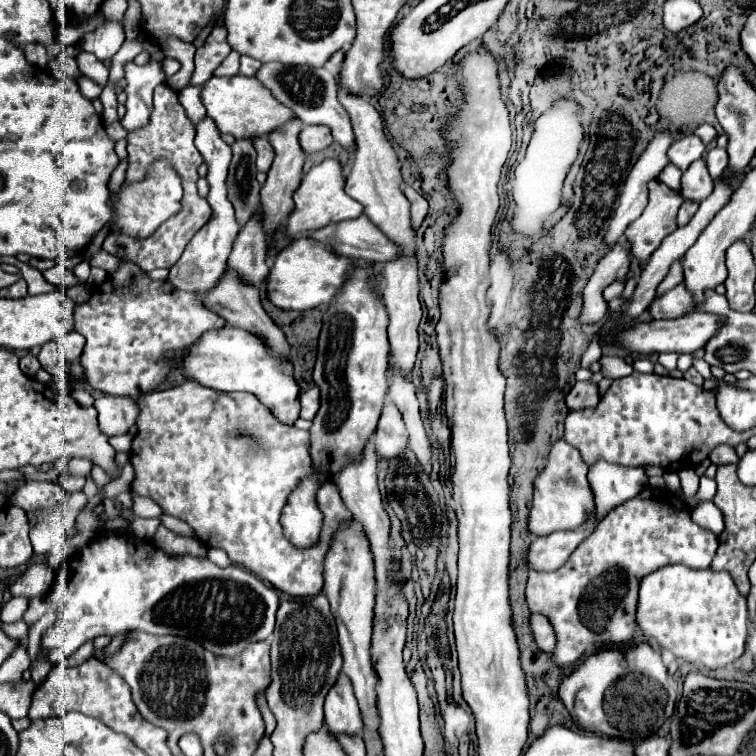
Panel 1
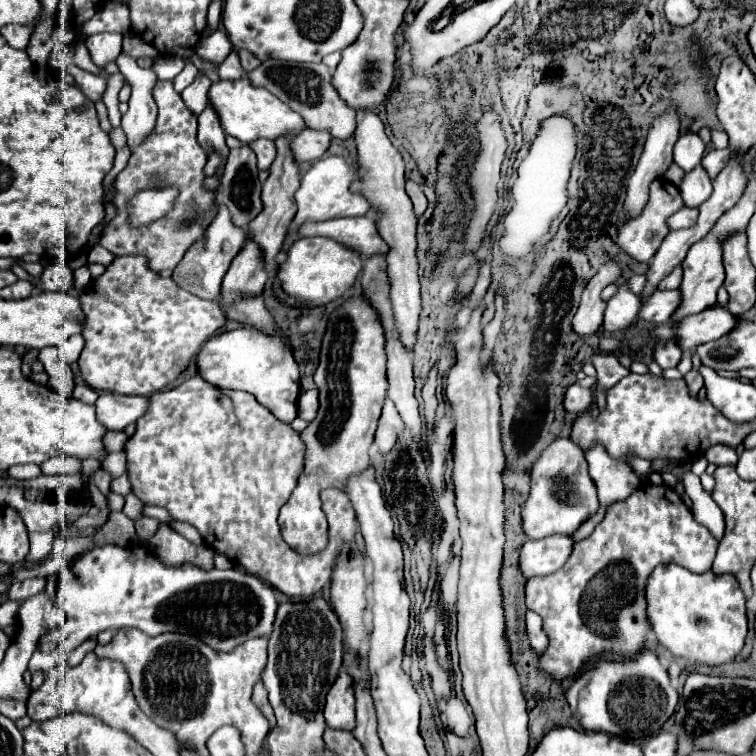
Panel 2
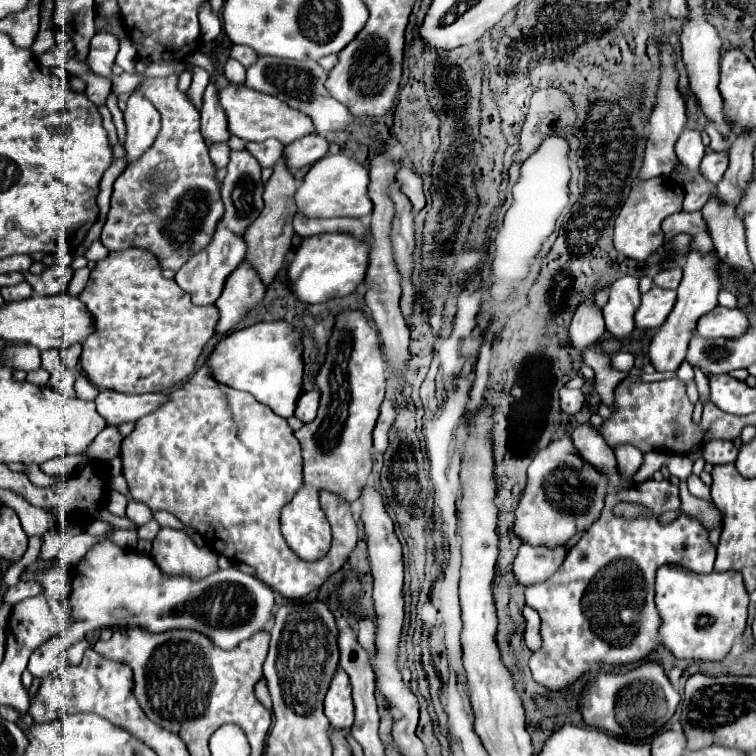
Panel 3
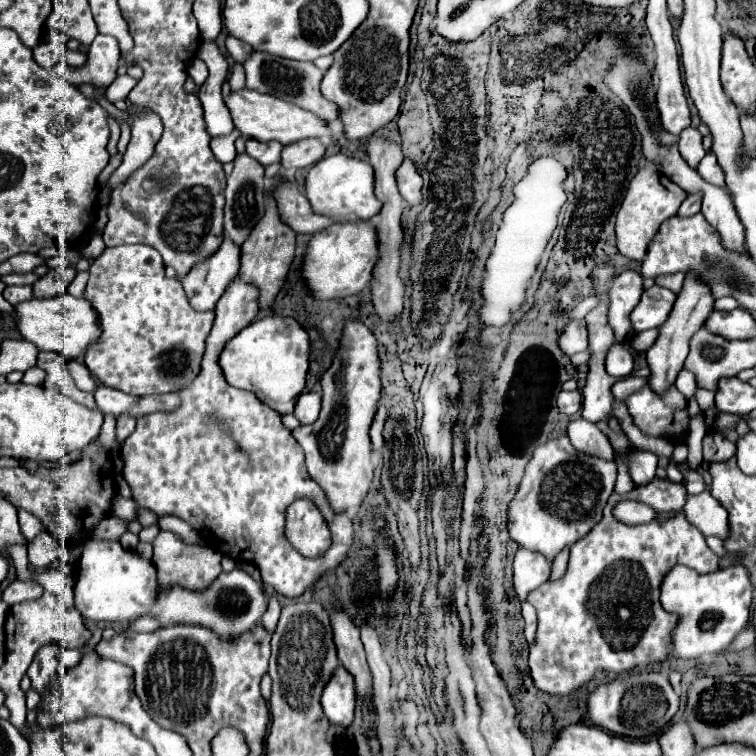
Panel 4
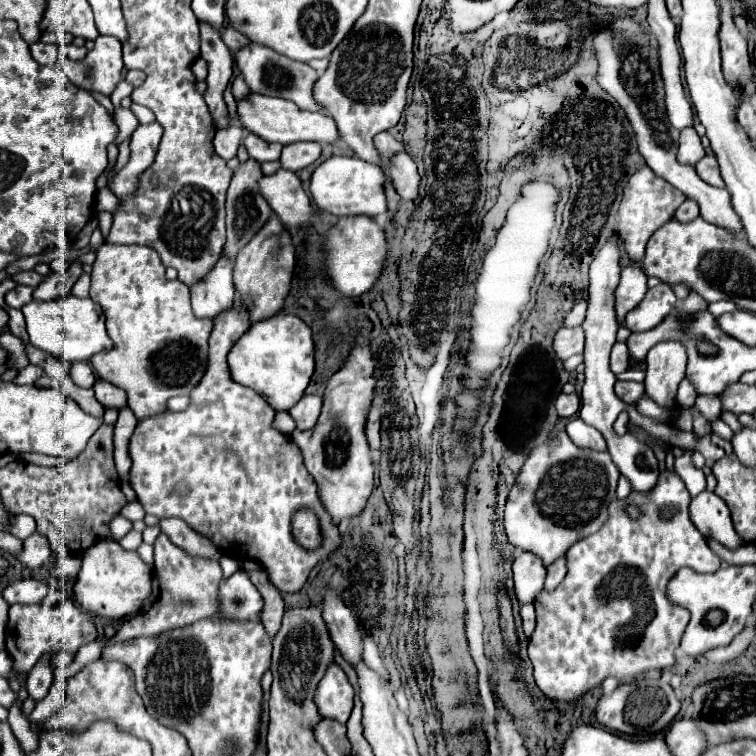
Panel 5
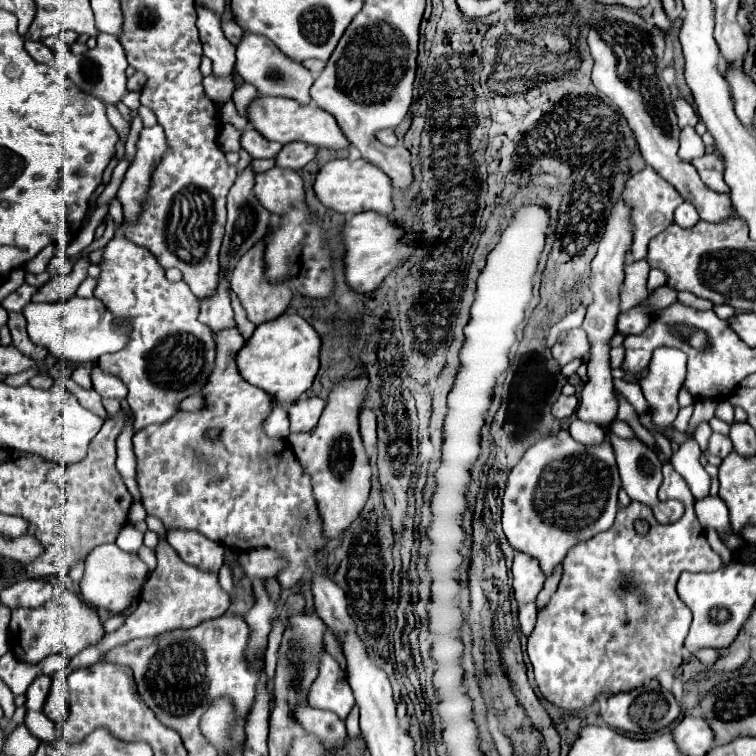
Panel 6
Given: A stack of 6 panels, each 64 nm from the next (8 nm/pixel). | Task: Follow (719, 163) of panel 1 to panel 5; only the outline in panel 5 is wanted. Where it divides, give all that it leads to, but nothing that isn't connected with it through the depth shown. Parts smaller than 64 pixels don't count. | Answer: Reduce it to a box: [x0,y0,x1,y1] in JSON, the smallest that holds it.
[696,154,724,188]

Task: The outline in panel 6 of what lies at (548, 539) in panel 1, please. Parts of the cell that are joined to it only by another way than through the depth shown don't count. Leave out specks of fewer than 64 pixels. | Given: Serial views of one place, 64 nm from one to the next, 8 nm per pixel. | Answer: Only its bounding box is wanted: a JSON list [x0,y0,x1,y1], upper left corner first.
[512,552,544,604]

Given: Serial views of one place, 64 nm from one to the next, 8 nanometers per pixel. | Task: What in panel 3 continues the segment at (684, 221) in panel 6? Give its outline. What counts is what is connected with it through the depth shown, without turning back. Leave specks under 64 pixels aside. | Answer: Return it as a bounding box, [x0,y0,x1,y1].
[684,174,712,212]

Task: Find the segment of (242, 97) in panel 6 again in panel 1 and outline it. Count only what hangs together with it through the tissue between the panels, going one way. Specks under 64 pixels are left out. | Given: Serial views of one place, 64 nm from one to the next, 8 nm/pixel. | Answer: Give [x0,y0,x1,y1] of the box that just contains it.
[216,52,240,76]

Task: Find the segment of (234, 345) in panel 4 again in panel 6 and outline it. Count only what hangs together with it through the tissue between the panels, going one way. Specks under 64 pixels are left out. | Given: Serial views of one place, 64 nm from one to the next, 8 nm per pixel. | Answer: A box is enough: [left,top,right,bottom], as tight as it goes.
[238,314,320,404]

